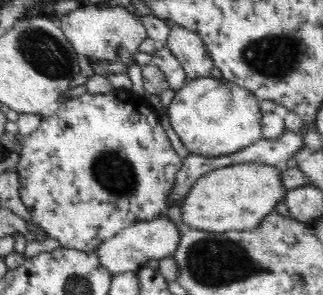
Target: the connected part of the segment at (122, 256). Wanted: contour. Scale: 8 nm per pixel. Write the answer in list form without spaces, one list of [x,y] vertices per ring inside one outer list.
[[[162,215],[155,220],[136,222],[120,230],[111,238],[104,240],[95,250],[95,253],[101,264],[113,275],[136,272],[147,260],[159,260],[173,256],[179,246],[180,236],[181,231],[177,225],[168,219],[167,215]]]

